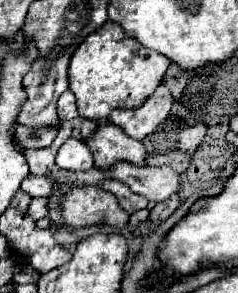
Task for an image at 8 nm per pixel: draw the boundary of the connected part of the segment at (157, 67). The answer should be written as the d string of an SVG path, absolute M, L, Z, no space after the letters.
M114 22L102 24L76 48L68 66L68 84L76 96L82 118L106 120L114 108L136 108L162 82L170 60L158 52L148 52L138 40L128 38Z

